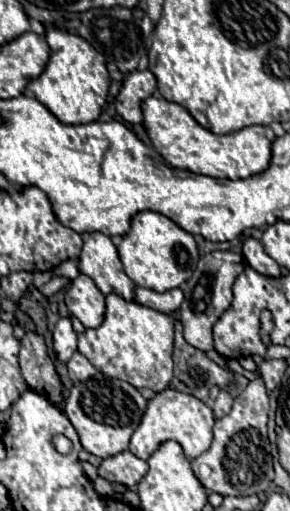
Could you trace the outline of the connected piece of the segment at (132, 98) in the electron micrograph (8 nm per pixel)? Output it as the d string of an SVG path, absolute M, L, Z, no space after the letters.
M150 70L128 72L116 96L116 112L130 124L142 124L140 104L152 94L156 94L156 78Z

